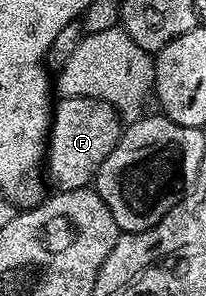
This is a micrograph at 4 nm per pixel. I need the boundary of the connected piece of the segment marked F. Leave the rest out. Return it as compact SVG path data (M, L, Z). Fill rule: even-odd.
M68 97L60 100L53 109L45 154L45 173L49 181L51 176L54 188L81 189L90 186L101 163L119 142L120 132L121 118L109 103L92 97Z

